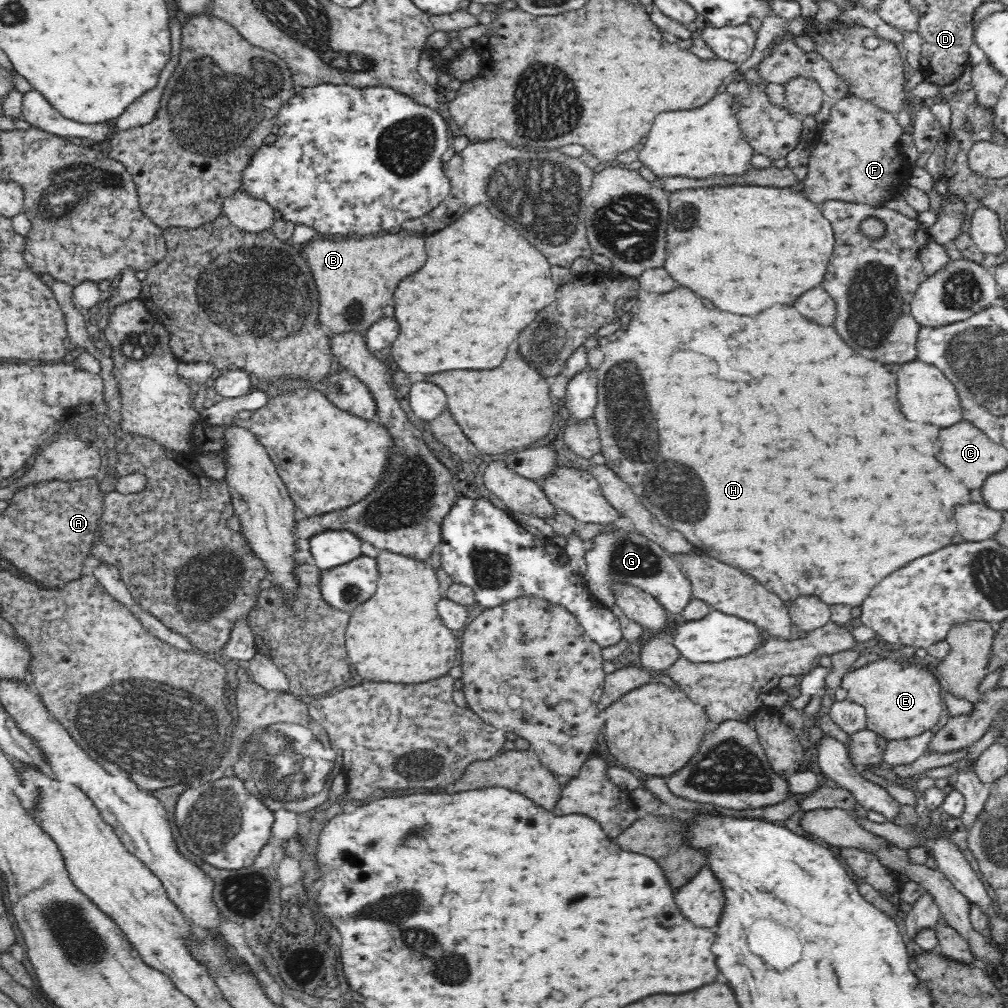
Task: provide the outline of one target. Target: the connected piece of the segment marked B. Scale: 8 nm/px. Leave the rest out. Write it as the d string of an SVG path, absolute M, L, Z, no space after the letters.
M383 233L382 236L363 236L359 238L347 238L338 240L337 237L314 238L304 249L302 255L310 272L314 277L318 296L319 312L318 324L324 328L329 335L337 335L345 332L365 332L384 316L384 308L392 302L392 294L402 278L408 274L418 272L422 264L426 262L426 248L424 240L412 233Z

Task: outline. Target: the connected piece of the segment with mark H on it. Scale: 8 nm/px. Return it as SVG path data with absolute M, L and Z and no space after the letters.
M676 288L672 292L654 296L639 295L639 298L631 308L632 318L626 331L616 331L611 341L601 346L604 359L597 369L597 405L594 417L602 444L601 453L606 458L605 466L631 487L641 504L665 527L678 530L697 552L700 550L704 555L708 554L724 564L740 568L746 576L756 578L760 584L766 586L766 590L778 595L783 601L793 601L798 596L812 594L822 598L828 605L843 604L851 607L860 606L870 594L870 590L884 576L892 574L894 570L906 566L916 558L922 558L924 554L936 552L938 548L952 544L952 536L958 532L954 508L958 504L966 504L966 500L970 500L970 492L962 488L962 482L954 472L950 472L938 462L932 462L934 458L926 450L928 444L934 444L932 440L938 436L940 428L910 422L902 416L896 398L896 374L890 372L884 364L860 356L850 346L846 346L846 342L838 336L832 326L820 326L816 322L806 320L794 310L794 306L772 306L760 312L758 316L740 316L708 308L688 288Z

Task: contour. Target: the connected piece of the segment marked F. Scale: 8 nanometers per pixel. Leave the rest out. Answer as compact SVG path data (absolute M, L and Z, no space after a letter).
M852 94L842 100L833 101L828 120L819 124L818 135L810 147L808 172L803 180L804 196L812 202L842 200L878 208L899 193L901 187L908 185L912 164L899 144L903 130L895 115L880 109L870 100Z

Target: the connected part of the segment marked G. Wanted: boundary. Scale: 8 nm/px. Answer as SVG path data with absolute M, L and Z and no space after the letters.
M620 528L599 533L591 541L594 546L586 550L584 579L592 597L596 597L605 607L615 605L615 597L611 592L614 584L640 587L652 595L666 612L678 616L691 601L691 583L667 547L641 535L637 530L624 531Z

